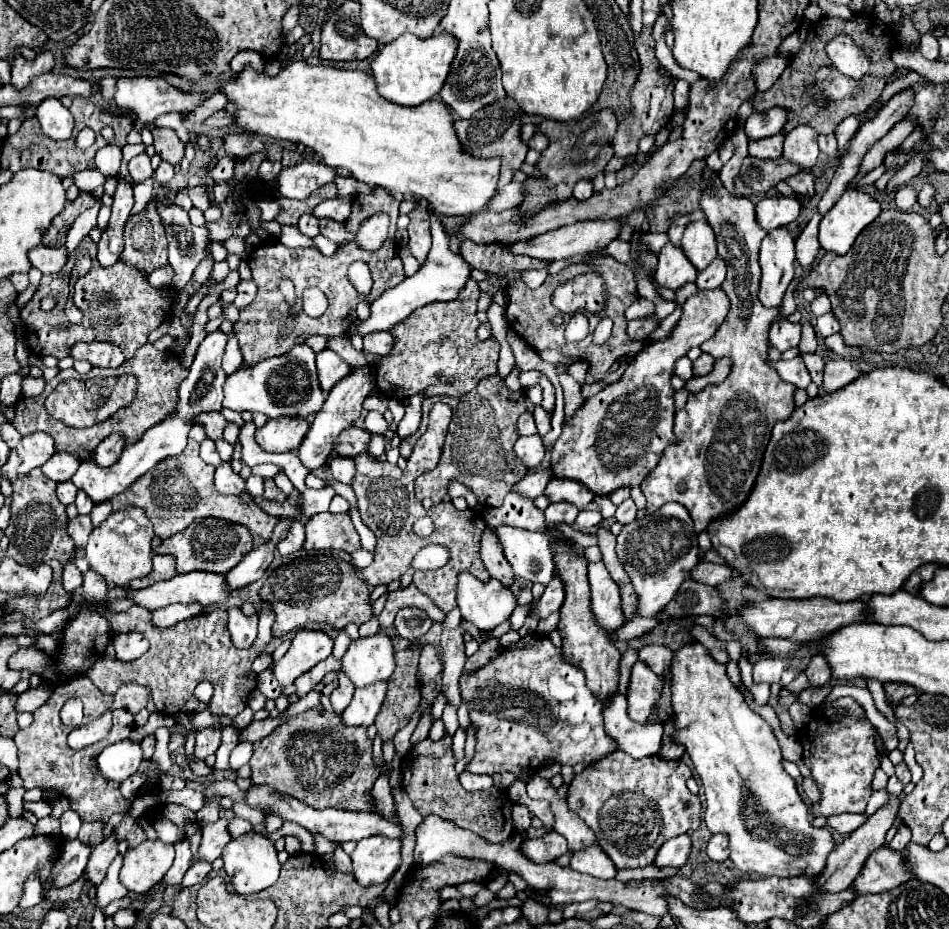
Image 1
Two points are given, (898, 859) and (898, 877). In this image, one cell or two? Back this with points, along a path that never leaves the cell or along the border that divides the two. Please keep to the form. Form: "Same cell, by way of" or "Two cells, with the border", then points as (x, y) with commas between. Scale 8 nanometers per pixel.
Same cell, by way of (893, 868)

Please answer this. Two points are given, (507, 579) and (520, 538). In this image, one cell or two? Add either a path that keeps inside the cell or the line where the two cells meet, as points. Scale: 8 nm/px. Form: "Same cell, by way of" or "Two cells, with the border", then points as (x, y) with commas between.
Two cells, with the border (494, 530), (495, 538), (499, 541), (499, 546), (502, 546), (504, 557), (512, 566), (515, 576)

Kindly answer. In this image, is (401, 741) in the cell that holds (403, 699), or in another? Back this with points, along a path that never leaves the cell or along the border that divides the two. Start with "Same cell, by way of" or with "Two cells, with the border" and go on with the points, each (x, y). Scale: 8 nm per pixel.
Two cells, with the border (392, 740), (399, 730), (406, 727), (409, 724), (413, 713), (419, 706)

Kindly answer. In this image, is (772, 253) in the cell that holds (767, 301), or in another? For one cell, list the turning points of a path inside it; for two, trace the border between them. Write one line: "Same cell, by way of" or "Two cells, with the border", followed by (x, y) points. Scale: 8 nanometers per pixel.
Same cell, by way of (770, 268)

